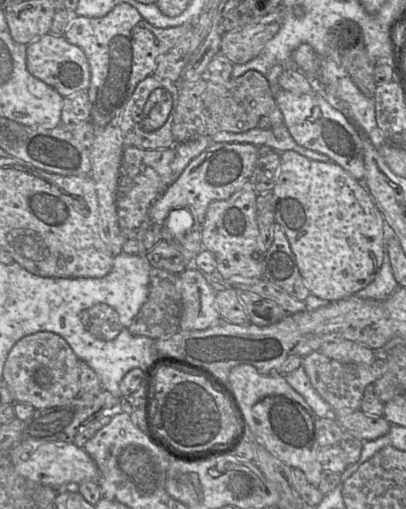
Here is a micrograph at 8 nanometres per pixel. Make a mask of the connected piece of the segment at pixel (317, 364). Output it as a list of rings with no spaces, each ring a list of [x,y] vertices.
[[[318,350],[303,357],[303,367],[313,387],[330,404],[333,411],[359,410],[366,387],[373,385],[387,371],[388,363],[384,357],[378,357],[372,364],[341,362],[325,356]]]

